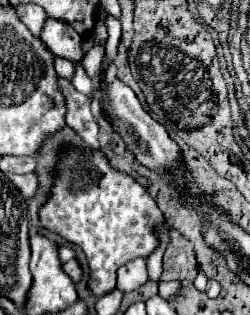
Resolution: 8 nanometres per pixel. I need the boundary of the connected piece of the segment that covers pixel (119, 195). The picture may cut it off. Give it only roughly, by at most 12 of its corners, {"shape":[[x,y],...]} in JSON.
{"shape":[[99,150],[63,152],[49,232],[85,252],[103,296],[159,246],[155,200]]}

